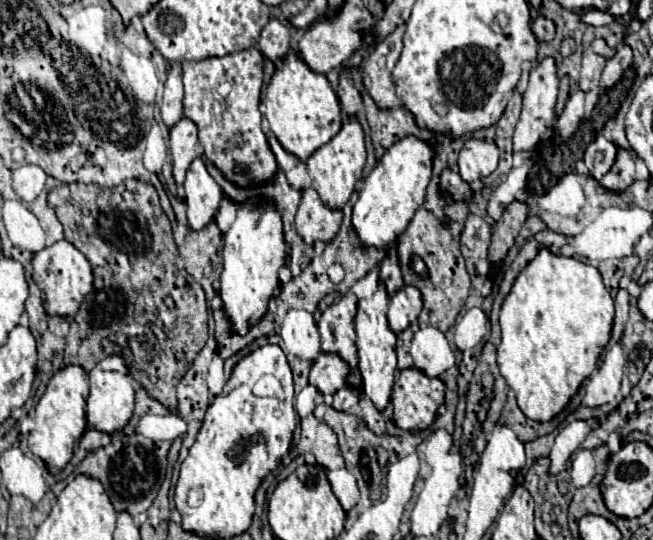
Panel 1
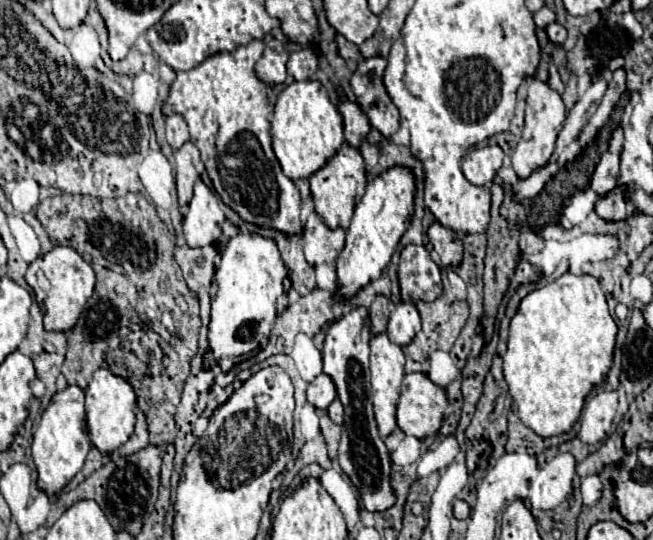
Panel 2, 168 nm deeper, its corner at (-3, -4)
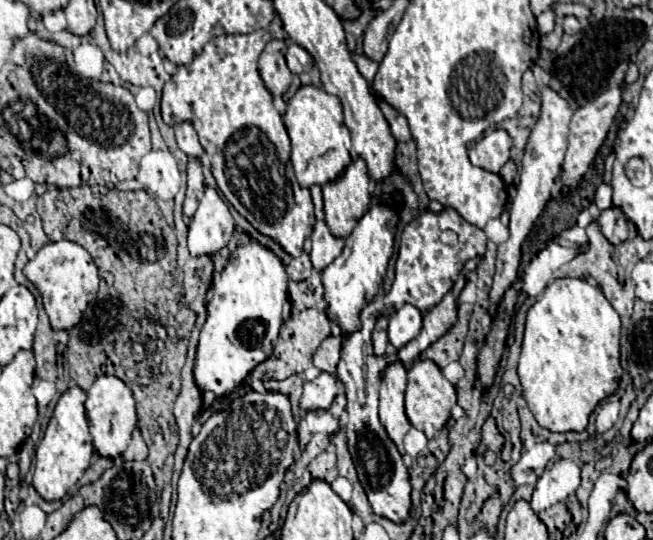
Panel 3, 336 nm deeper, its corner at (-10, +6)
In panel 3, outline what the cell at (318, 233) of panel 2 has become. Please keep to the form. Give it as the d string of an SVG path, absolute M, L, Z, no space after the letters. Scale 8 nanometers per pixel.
M316 220L312 230L312 264L316 270L324 270L336 256L340 256L344 248L344 238L338 238L330 232L328 224L324 220Z

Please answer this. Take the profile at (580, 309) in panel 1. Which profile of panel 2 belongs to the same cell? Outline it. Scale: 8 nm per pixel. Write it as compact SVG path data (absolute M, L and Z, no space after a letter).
M567 272L545 288L529 292L511 320L507 354L503 358L505 380L509 382L509 394L513 396L521 422L543 438L569 432L579 420L587 394L607 378L613 364L615 336L617 324L611 318L605 294L593 276L573 276Z

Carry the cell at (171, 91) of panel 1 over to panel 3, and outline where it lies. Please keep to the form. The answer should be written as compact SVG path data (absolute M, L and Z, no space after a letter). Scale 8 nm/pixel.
M180 122L174 126L174 132L176 132L176 142L178 142L178 148L182 152L186 152L188 156L196 156L196 158L202 158L204 150L198 142L198 136L196 136L196 130L192 128L192 124L188 122Z

